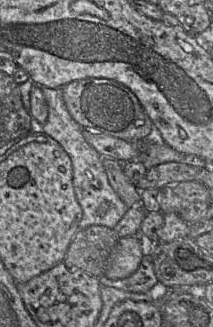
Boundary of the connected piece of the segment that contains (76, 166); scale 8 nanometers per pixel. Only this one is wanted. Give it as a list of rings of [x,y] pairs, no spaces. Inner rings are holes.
[[[42,87],[42,92],[48,104],[49,114],[47,121],[38,127],[57,141],[72,161],[74,191],[83,210],[79,230],[93,225],[114,229],[129,208],[110,185],[102,162],[103,157],[88,143],[85,137],[85,129],[70,115],[64,102],[62,88]]]

